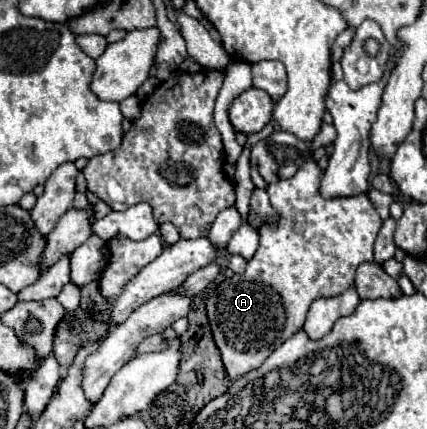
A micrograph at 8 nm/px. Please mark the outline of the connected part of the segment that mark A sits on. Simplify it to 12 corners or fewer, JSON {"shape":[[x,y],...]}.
{"shape":[[319,166],[267,188],[277,228],[207,298],[233,380],[353,286],[383,220],[321,198]]}

